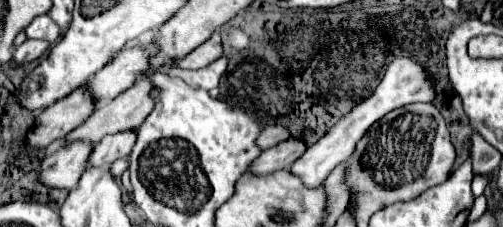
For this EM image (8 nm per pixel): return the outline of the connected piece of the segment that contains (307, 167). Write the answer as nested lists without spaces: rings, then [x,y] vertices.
[[[396,58],[396,60],[388,66],[388,70],[386,70],[380,86],[374,90],[374,94],[372,94],[370,98],[366,98],[364,102],[356,104],[356,106],[352,108],[352,112],[350,112],[348,116],[344,116],[336,126],[332,126],[330,132],[328,132],[324,138],[320,138],[314,146],[310,146],[310,148],[302,154],[302,158],[298,158],[298,160],[290,166],[290,172],[292,172],[294,176],[302,178],[304,186],[308,186],[308,188],[318,188],[318,186],[322,186],[322,182],[328,178],[328,174],[330,174],[338,164],[346,162],[346,158],[350,158],[350,154],[354,152],[356,142],[362,138],[362,134],[364,134],[376,120],[380,120],[380,118],[386,116],[390,110],[396,110],[396,108],[400,108],[400,106],[406,106],[406,104],[412,104],[412,102],[432,102],[432,98],[434,98],[434,86],[432,86],[432,82],[428,80],[428,76],[426,76],[424,68],[420,66],[420,62],[416,62],[416,60],[412,60],[412,58]]]

